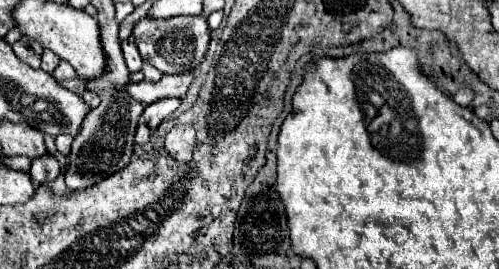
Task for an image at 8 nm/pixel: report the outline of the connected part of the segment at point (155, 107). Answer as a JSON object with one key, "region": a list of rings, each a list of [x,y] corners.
{"region":[[[161,98],[153,102],[151,106],[145,106],[143,120],[149,124],[151,130],[155,130],[169,114],[173,114],[181,104],[181,98]]]}

